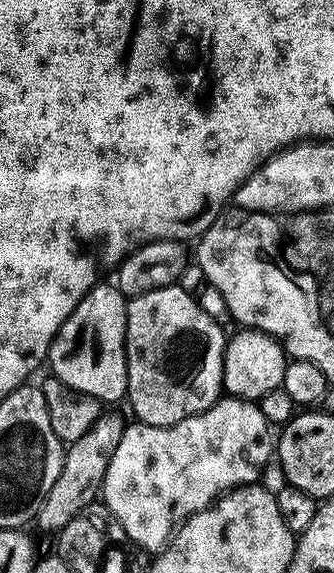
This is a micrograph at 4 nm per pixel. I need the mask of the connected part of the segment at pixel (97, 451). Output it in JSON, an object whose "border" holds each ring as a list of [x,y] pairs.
{"border":[[[108,409],[98,417],[98,421],[94,421],[94,425],[90,425],[90,429],[86,429],[86,433],[82,433],[82,437],[78,437],[78,441],[67,444],[62,473],[40,506],[38,524],[42,530],[59,533],[75,515],[101,498],[106,469],[110,469],[110,457],[114,457],[114,449],[118,449],[118,441],[122,441],[125,426],[126,419],[116,409]]]}

